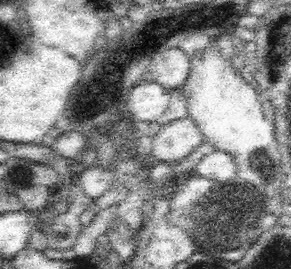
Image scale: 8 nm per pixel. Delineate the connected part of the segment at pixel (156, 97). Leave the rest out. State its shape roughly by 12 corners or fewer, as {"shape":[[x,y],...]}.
{"shape":[[154,82],[130,90],[126,114],[154,124],[171,92]]}

